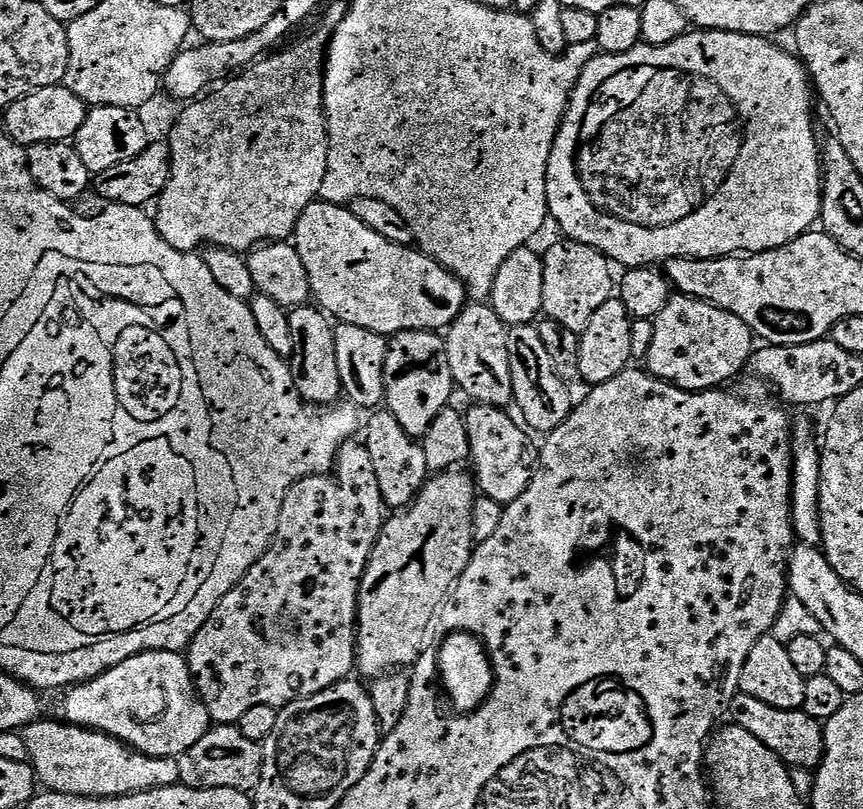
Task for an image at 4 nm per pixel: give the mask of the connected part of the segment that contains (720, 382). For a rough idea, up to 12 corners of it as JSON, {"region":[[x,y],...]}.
{"region":[[683,294],[651,321],[647,371],[707,392],[747,369],[742,318]]}

